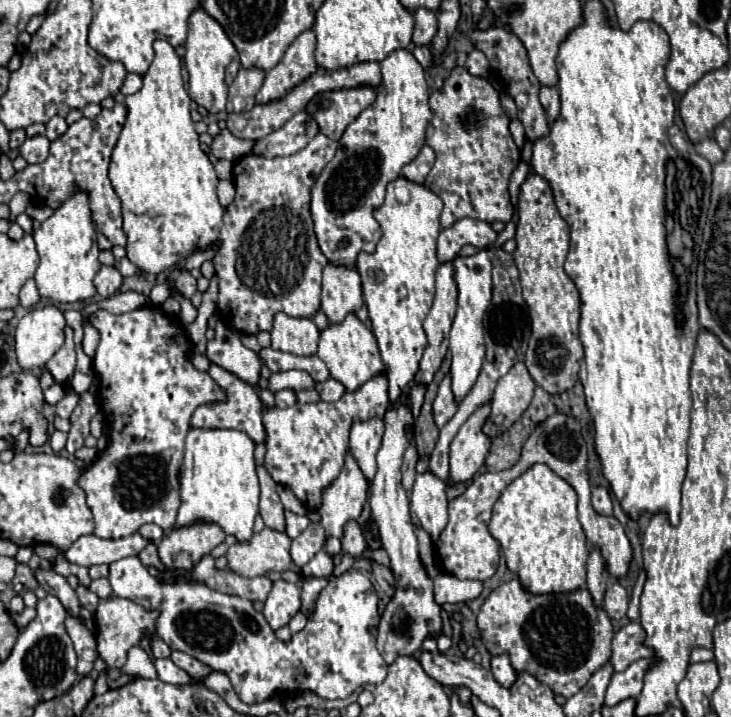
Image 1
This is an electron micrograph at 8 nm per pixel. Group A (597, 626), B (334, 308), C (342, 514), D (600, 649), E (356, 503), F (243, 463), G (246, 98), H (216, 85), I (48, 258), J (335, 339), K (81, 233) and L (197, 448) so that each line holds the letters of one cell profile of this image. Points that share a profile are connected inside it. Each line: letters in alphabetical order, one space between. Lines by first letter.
A D
B
C E
F L
G
H
I K
J

